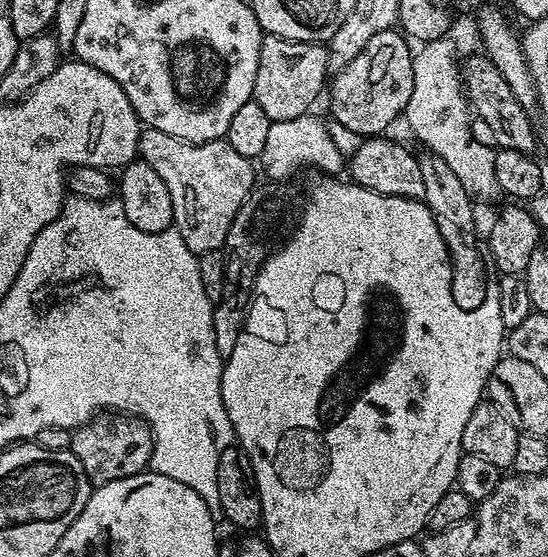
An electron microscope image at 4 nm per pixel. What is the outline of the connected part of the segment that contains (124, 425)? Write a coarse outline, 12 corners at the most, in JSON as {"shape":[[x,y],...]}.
{"shape":[[98,415],[72,430],[90,486],[150,468],[142,417]]}

